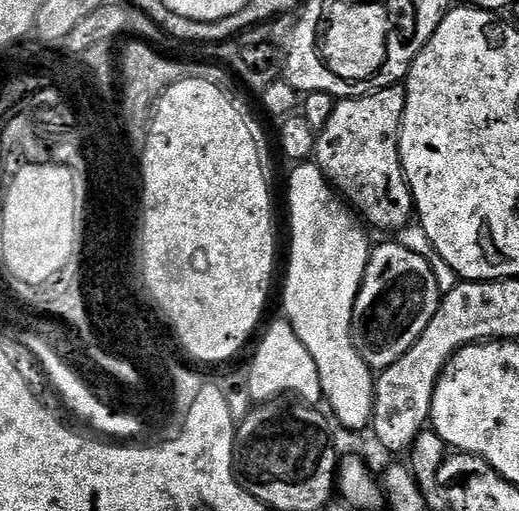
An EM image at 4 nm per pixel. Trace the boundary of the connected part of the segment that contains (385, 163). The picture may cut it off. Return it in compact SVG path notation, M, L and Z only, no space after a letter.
M402 85L374 90L360 98L340 98L315 140L315 165L322 168L327 181L354 207L358 217L379 230L398 232L415 214L415 201L399 155L399 129L406 103Z

